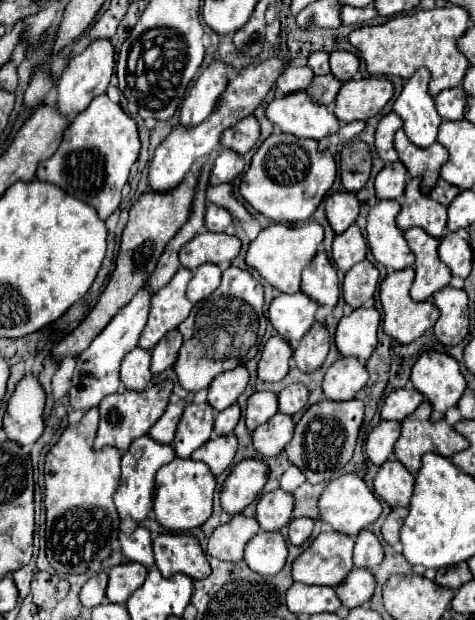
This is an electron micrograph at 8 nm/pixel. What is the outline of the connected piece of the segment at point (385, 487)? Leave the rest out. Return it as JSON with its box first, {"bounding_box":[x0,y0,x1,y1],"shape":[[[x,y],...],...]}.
{"bounding_box":[374,459,414,509],"shape":[[[390,459],[380,465],[380,471],[374,477],[374,491],[394,509],[408,507],[414,491],[414,475],[404,469],[396,459]]]}

